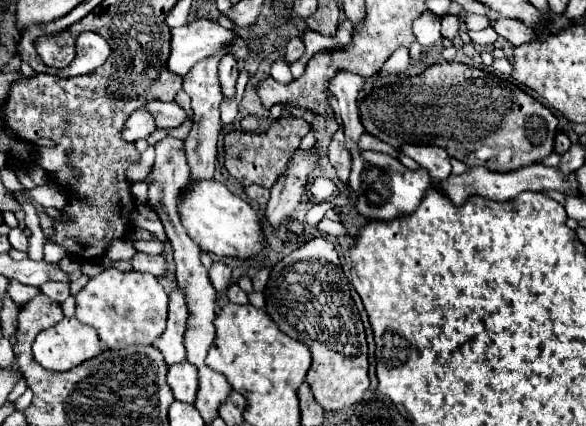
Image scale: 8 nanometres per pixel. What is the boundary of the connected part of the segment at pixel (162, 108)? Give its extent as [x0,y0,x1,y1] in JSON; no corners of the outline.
[143,102,187,128]

